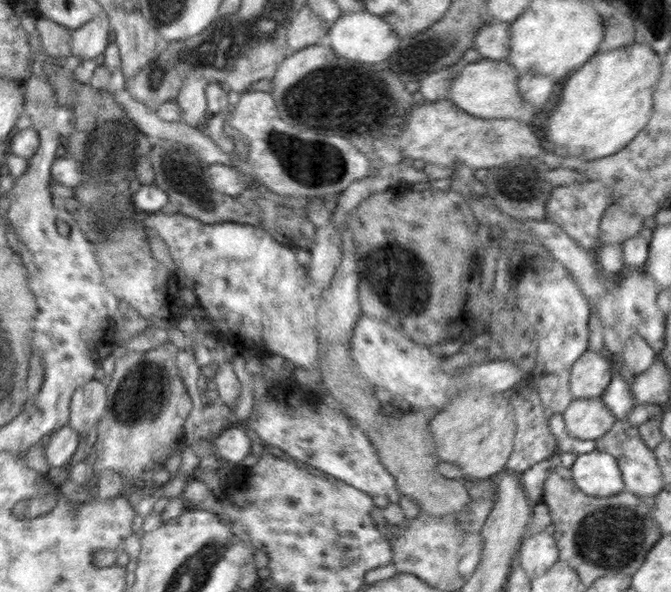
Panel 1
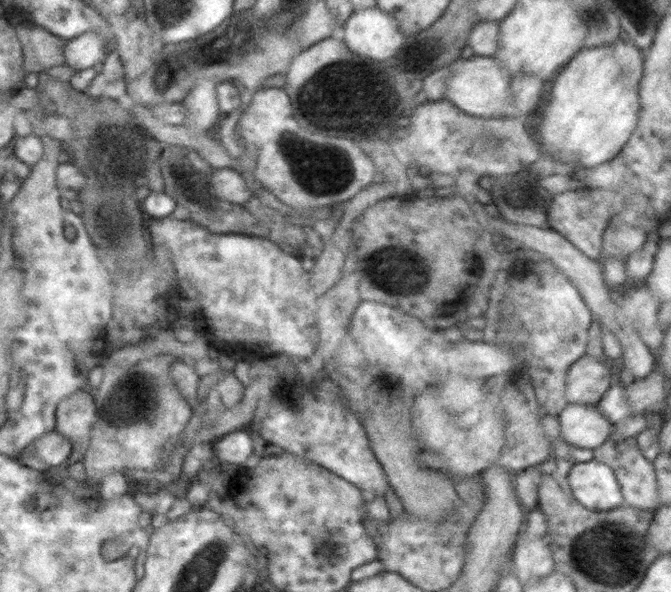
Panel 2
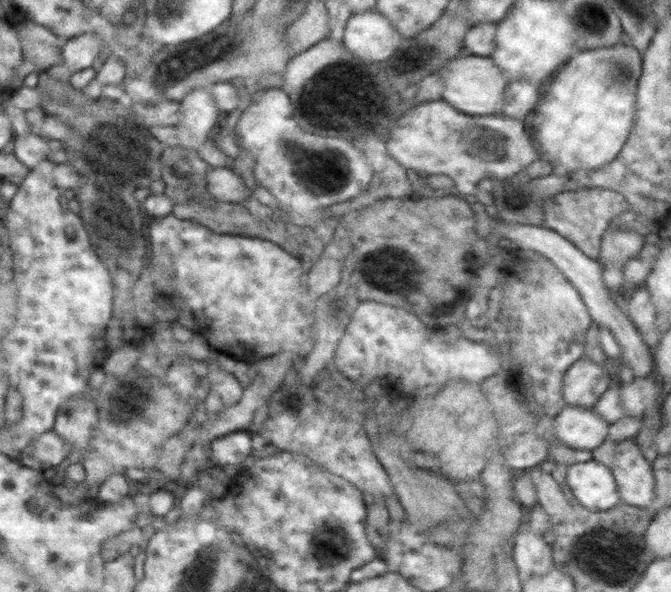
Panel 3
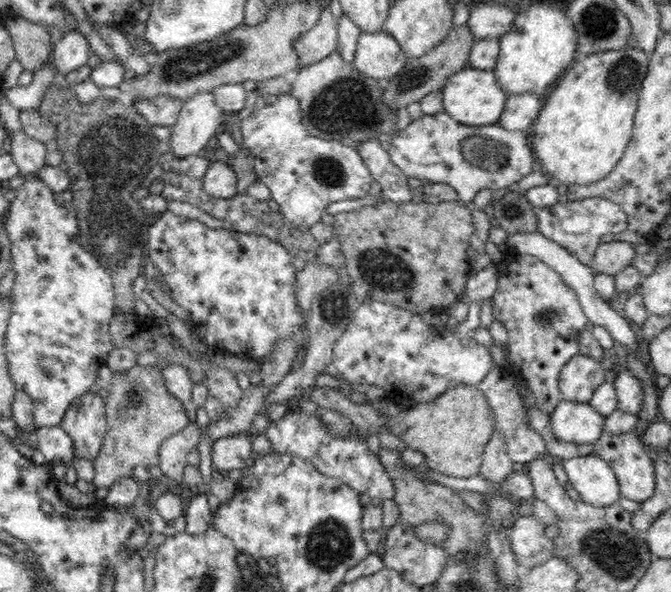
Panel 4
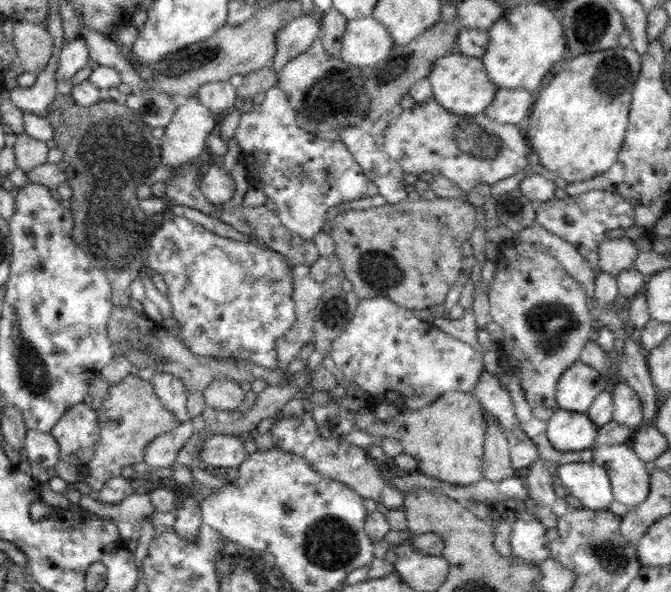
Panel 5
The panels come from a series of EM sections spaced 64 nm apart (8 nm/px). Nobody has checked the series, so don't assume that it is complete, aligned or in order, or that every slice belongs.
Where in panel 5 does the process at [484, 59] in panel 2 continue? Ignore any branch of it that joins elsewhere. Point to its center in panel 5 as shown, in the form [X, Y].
[460, 83]

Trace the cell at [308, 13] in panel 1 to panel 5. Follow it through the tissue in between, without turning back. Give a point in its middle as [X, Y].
[296, 39]

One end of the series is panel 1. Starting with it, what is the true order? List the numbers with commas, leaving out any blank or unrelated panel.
1, 2, 3, 4, 5

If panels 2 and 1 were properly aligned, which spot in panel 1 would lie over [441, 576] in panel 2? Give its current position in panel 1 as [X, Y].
[456, 575]

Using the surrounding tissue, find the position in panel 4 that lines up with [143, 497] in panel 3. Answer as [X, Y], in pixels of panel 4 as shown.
[152, 500]

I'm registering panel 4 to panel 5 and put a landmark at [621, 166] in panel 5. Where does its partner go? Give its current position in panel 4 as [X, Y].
[619, 176]

